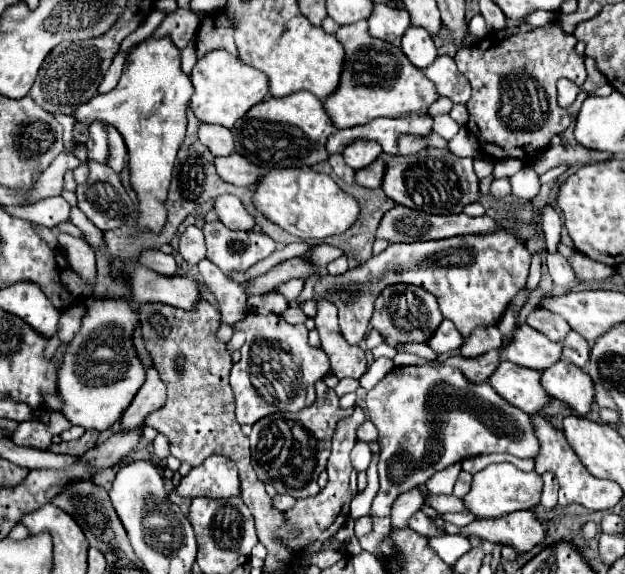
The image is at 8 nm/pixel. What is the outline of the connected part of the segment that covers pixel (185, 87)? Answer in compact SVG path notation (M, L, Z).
M153 37L145 39L143 43L133 47L133 53L129 53L129 63L125 63L123 75L119 85L103 95L95 95L91 101L85 105L79 105L71 117L75 121L91 125L95 121L109 121L123 137L127 145L127 155L129 155L129 185L137 193L139 199L139 217L137 217L137 229L139 231L151 231L151 233L161 233L167 221L167 189L171 183L171 173L175 165L175 157L179 147L183 145L185 131L187 131L187 107L189 99L193 95L193 85L189 77L181 71L181 57L179 49L173 49L169 41L153 41Z

